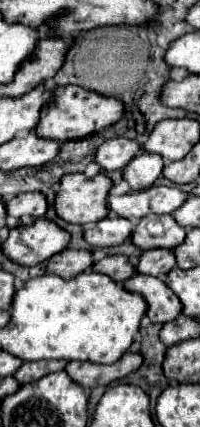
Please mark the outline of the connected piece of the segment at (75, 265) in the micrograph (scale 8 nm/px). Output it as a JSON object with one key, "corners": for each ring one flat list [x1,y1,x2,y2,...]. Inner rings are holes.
{"corners":[[62,250,46,262,46,270,68,280,70,276,76,276,78,272,88,270,92,264,94,260,88,250]]}

